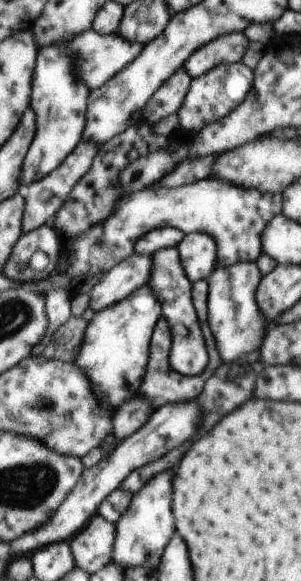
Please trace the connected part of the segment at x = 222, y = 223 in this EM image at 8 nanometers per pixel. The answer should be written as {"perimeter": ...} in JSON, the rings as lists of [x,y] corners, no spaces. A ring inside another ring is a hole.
{"perimeter":[[[199,180],[180,188],[160,188],[160,186],[150,186],[146,190],[134,192],[134,194],[126,194],[126,198],[122,198],[116,206],[118,210],[112,207],[111,213],[104,221],[100,221],[97,225],[89,226],[80,237],[74,237],[69,242],[69,259],[65,265],[60,265],[57,272],[64,274],[68,278],[68,285],[64,289],[71,290],[71,296],[77,294],[87,295],[90,289],[109,272],[113,266],[120,261],[124,261],[132,252],[135,252],[136,242],[151,230],[172,227],[186,233],[204,233],[212,236],[214,244],[218,246],[216,265],[214,269],[227,267],[239,262],[254,263],[260,256],[261,246],[259,241],[260,233],[263,226],[274,216],[281,214],[281,194],[262,194],[258,196],[256,190],[242,190],[242,188],[234,188],[226,182],[218,182],[218,180]]]}

